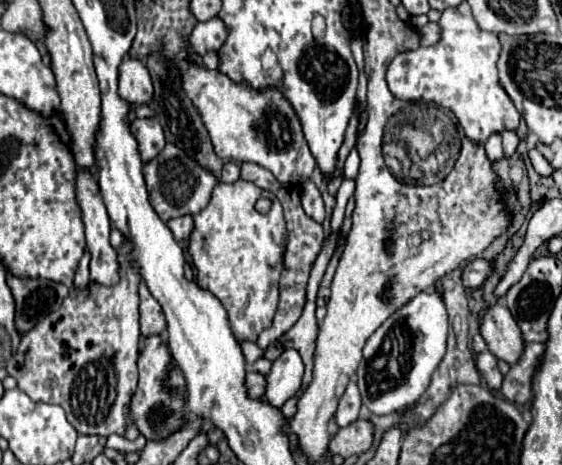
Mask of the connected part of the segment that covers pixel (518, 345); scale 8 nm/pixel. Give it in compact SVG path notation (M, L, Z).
M495 303L483 309L479 313L479 333L497 359L503 359L513 365L521 357L525 343L507 307Z

